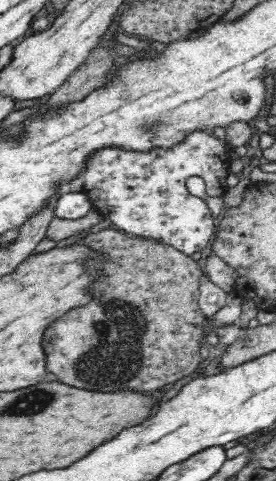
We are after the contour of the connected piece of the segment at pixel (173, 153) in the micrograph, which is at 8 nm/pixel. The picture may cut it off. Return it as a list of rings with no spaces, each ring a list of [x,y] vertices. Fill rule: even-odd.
[[[195,129],[181,142],[173,148],[154,148],[151,152],[105,148],[99,153],[93,153],[93,157],[89,157],[89,163],[85,165],[83,191],[92,201],[93,207],[104,218],[111,219],[115,229],[134,233],[141,238],[161,241],[189,256],[209,245],[213,231],[215,231],[215,223],[207,201],[190,193],[185,186],[185,181],[193,175],[202,177],[206,194],[209,197],[221,197],[228,189],[225,178],[230,174],[233,164],[231,150],[227,149],[226,145],[214,136],[212,131]]]

